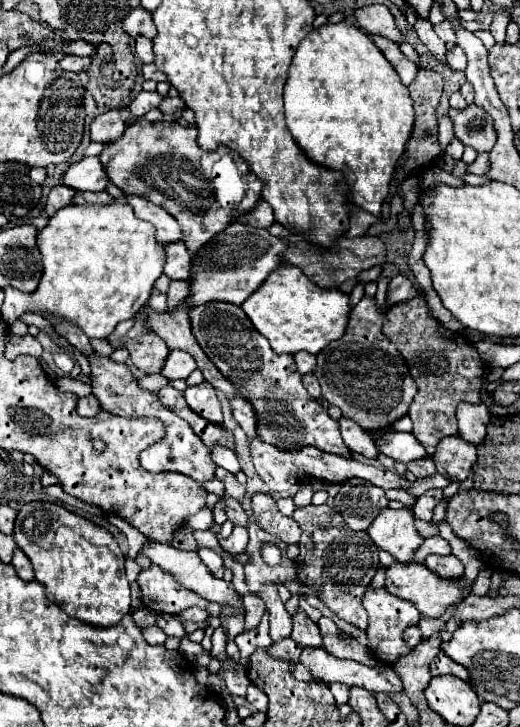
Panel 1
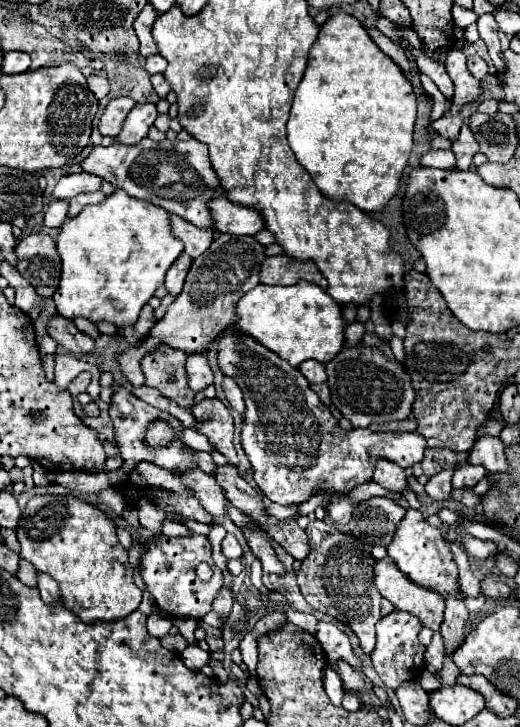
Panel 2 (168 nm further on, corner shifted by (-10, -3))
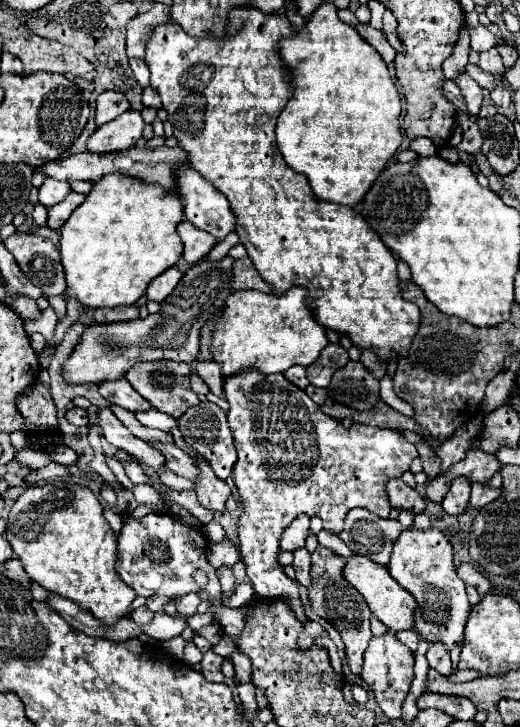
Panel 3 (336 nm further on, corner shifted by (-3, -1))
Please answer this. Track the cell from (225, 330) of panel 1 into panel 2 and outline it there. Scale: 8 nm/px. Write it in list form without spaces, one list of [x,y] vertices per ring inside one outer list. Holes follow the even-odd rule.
[[[229,328],[219,340],[219,368],[233,376],[245,396],[241,448],[245,450],[253,480],[261,492],[281,506],[303,504],[311,496],[329,494],[325,506],[335,524],[347,524],[355,510],[349,492],[373,478],[373,462],[383,458],[401,468],[423,460],[427,442],[417,432],[343,430],[329,408],[309,388],[299,368],[283,362],[253,338]]]

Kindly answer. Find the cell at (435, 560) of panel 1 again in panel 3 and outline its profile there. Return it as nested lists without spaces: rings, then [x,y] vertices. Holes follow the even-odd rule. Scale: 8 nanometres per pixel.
[[[434,642],[430,646],[430,650],[426,652],[426,658],[428,658],[428,664],[430,668],[438,670],[440,674],[448,676],[452,672],[452,660],[450,660],[450,650],[446,648],[444,642]]]

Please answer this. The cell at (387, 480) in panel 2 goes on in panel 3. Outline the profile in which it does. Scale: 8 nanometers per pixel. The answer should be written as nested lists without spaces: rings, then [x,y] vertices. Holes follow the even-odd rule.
[[[390,478],[386,482],[386,490],[388,490],[388,498],[390,498],[390,504],[396,506],[396,508],[408,508],[416,514],[424,512],[426,508],[426,500],[418,494],[418,490],[406,486],[400,478]]]

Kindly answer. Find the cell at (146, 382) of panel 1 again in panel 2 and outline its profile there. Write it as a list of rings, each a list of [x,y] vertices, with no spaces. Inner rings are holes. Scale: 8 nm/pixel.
[[[217,236],[205,254],[193,260],[181,294],[167,308],[165,316],[157,320],[149,336],[135,348],[129,348],[117,356],[123,378],[127,378],[135,388],[143,386],[145,378],[141,376],[139,362],[145,354],[155,352],[159,346],[171,346],[175,350],[183,350],[185,354],[207,352],[215,338],[235,324],[235,306],[239,298],[259,284],[259,264],[263,258],[263,246],[257,244],[253,236]]]

